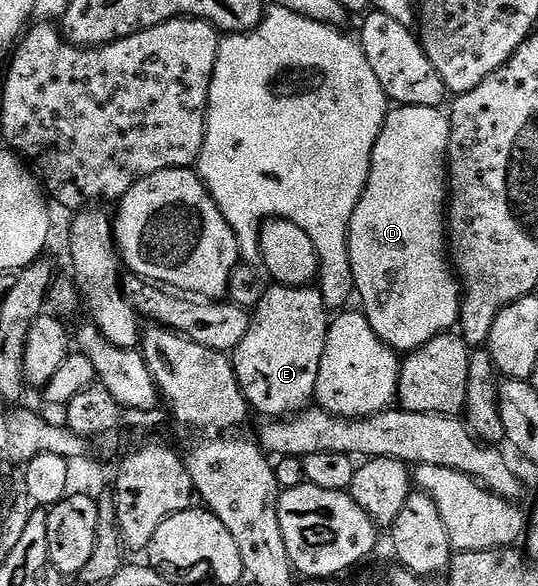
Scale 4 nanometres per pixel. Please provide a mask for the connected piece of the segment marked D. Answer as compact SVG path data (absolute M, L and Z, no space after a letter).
M396 105L388 113L385 124L381 128L381 136L377 136L377 144L373 144L371 171L365 192L353 212L351 227L347 233L349 240L349 260L353 268L353 286L359 289L359 298L363 301L361 312L373 324L373 332L386 346L396 352L410 352L429 344L438 334L445 334L456 329L459 320L459 304L461 301L461 283L449 261L449 231L445 225L445 211L449 205L449 171L447 169L447 149L451 135L450 117L440 107Z

